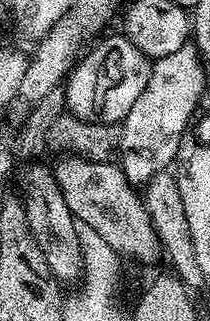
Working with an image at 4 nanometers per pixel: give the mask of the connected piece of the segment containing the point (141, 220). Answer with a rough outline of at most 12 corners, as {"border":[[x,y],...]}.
{"border":[[61,155],[54,185],[122,258],[162,260],[120,164]]}

